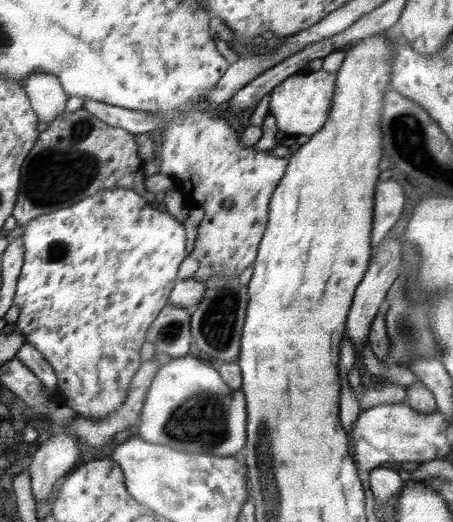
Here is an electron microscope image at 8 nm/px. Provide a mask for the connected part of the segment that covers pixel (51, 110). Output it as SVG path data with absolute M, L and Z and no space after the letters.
M35 72L29 74L23 84L29 104L33 106L33 112L37 114L39 122L49 124L65 110L69 98L57 76Z

